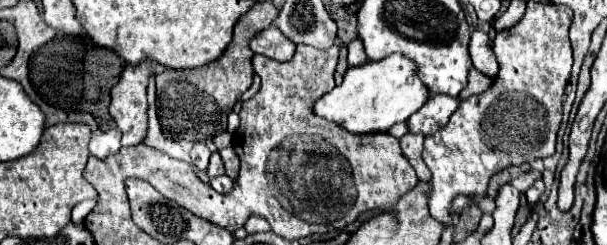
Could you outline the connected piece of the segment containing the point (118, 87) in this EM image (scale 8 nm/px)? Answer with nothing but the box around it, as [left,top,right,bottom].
[109,60,157,146]

